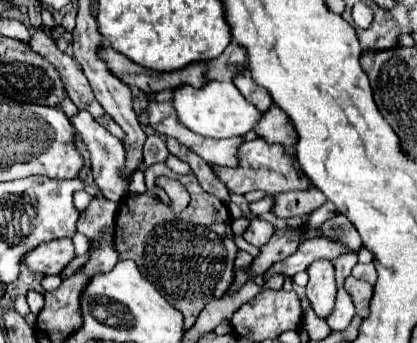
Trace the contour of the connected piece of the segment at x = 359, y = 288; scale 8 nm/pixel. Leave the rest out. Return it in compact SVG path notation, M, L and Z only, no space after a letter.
M348 276L344 280L344 288L352 296L352 302L356 306L356 314L364 318L368 314L368 304L370 304L370 298L372 298L372 284Z

